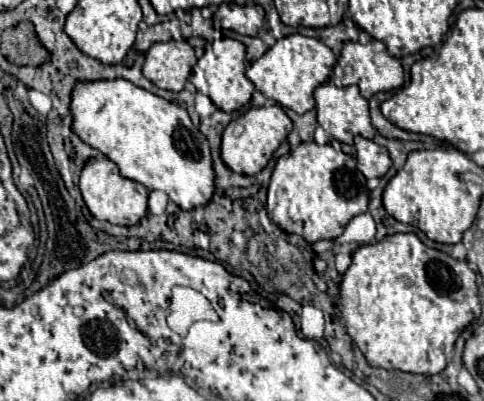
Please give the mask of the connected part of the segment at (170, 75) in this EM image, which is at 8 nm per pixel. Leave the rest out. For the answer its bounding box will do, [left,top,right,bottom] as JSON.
[142,40,194,92]

